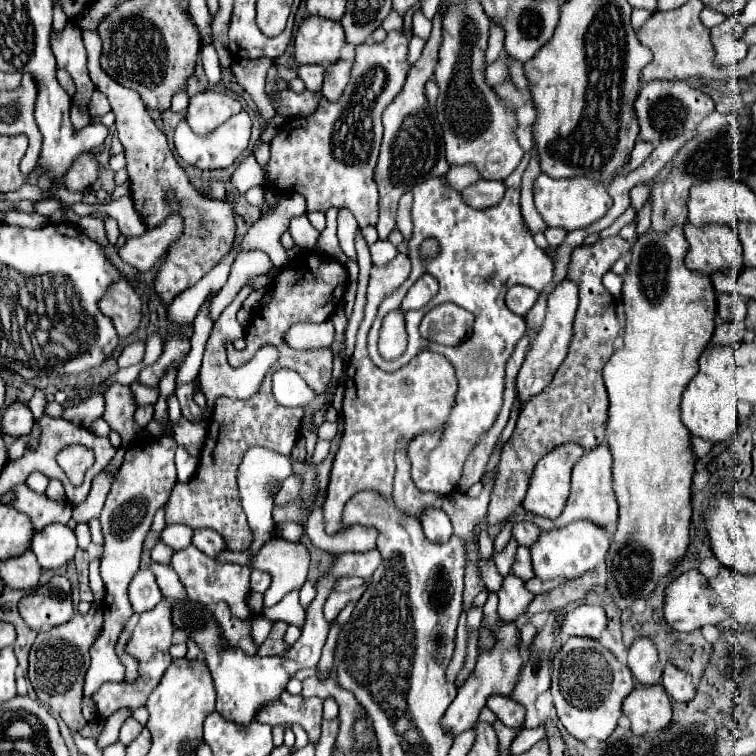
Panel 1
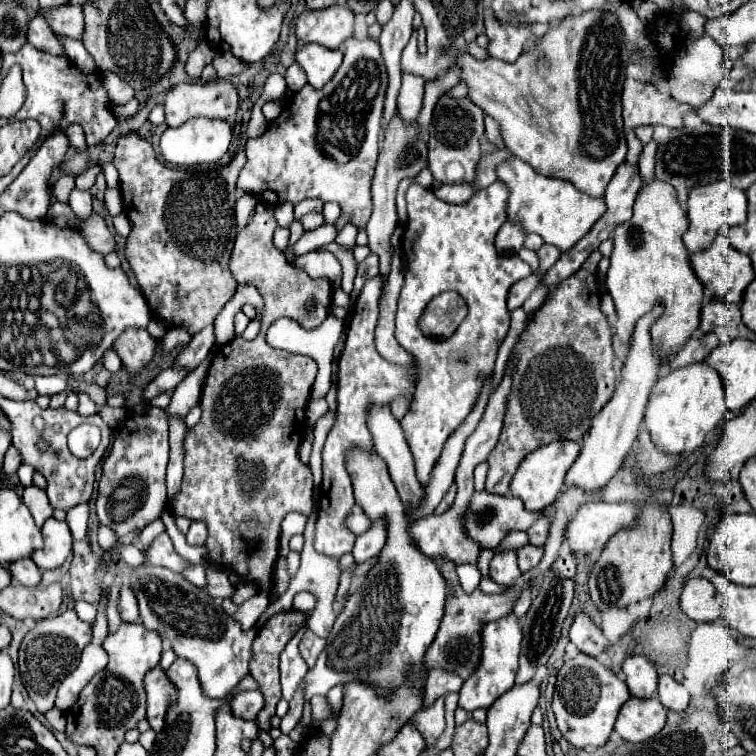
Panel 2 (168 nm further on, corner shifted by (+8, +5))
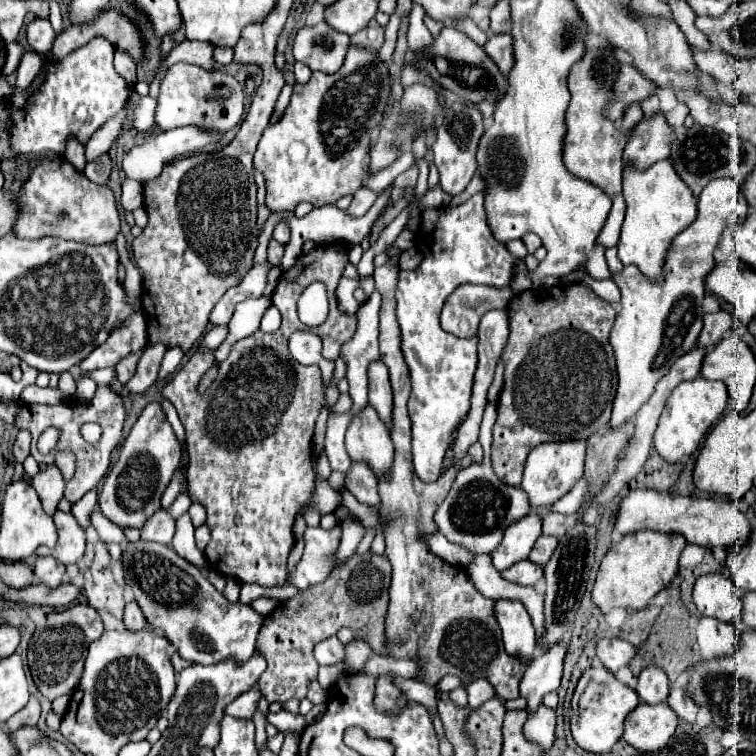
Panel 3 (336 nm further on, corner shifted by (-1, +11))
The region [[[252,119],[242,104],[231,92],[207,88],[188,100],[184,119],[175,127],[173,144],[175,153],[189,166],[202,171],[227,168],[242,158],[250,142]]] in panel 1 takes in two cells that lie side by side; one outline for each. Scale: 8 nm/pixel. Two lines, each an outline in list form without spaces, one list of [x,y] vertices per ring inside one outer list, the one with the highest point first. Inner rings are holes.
[[[207,88],[189,98],[184,119],[193,132],[198,135],[210,135],[212,130],[245,108],[231,92]]]
[[[246,108],[238,112],[236,116],[220,127],[211,131],[210,135],[198,135],[193,132],[185,119],[175,127],[173,136],[173,144],[175,145],[175,153],[180,156],[189,166],[202,171],[213,171],[227,168],[235,163],[235,160],[242,158],[243,151],[248,147],[250,142],[250,132],[252,119],[247,113]]]

